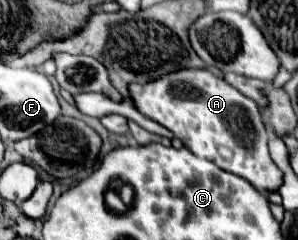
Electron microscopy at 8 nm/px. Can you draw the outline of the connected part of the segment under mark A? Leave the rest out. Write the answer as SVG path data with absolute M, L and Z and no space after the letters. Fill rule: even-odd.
M180 69L148 85L130 85L130 95L140 113L170 129L192 153L208 157L220 169L244 177L260 191L280 187L282 175L268 153L268 131L262 123L260 107L222 77L208 69ZM218 147L228 147L232 159L224 159Z

